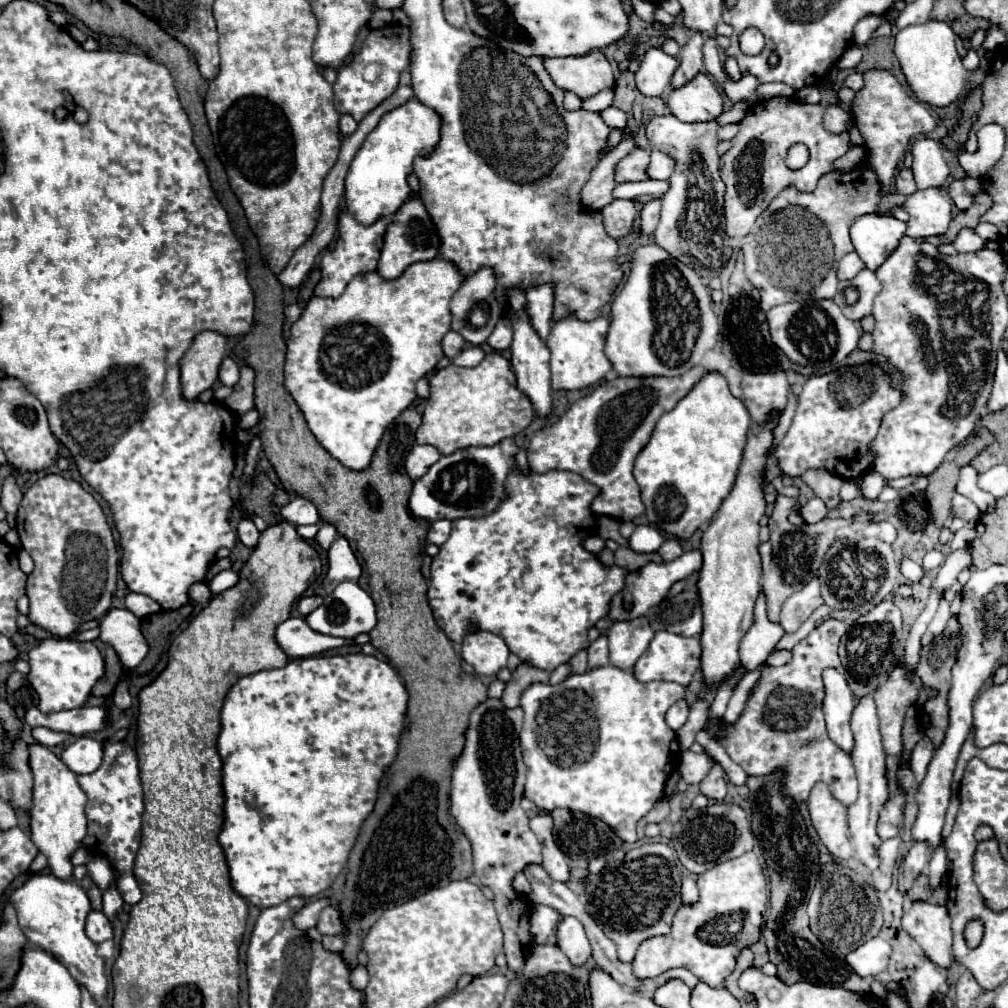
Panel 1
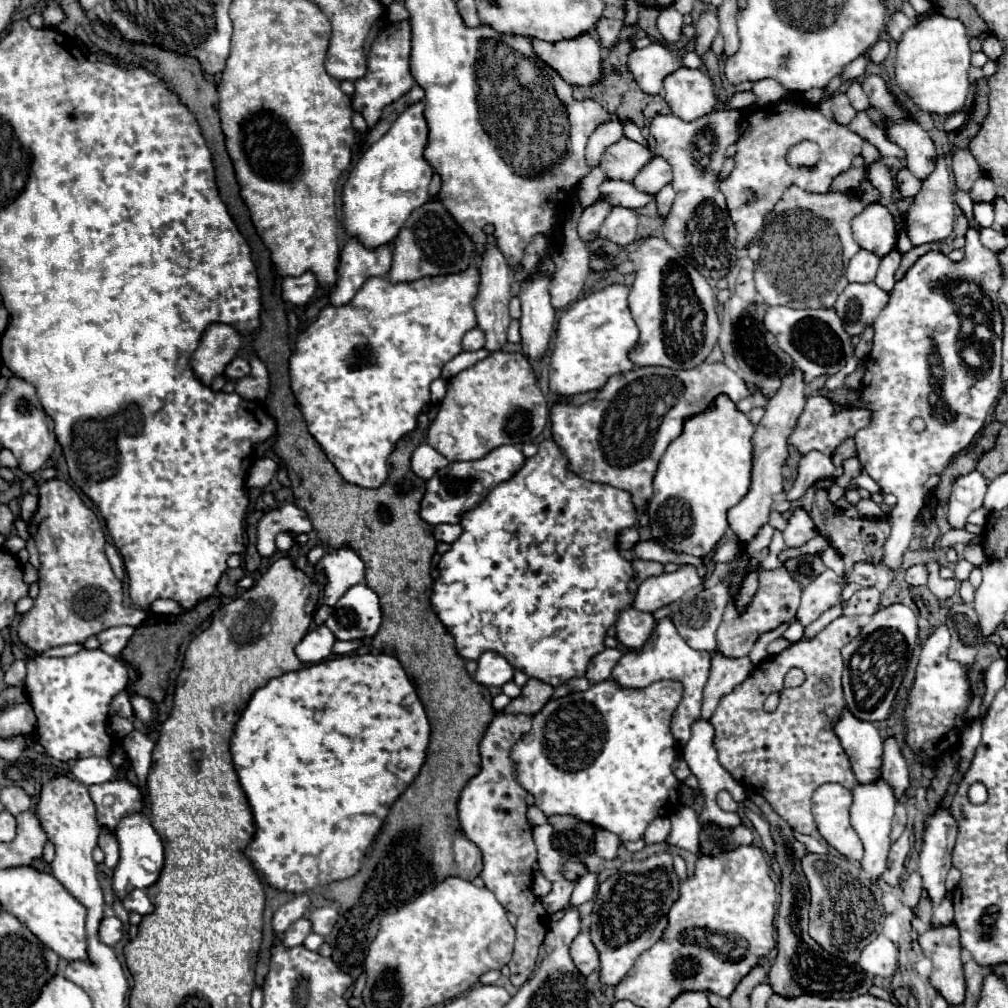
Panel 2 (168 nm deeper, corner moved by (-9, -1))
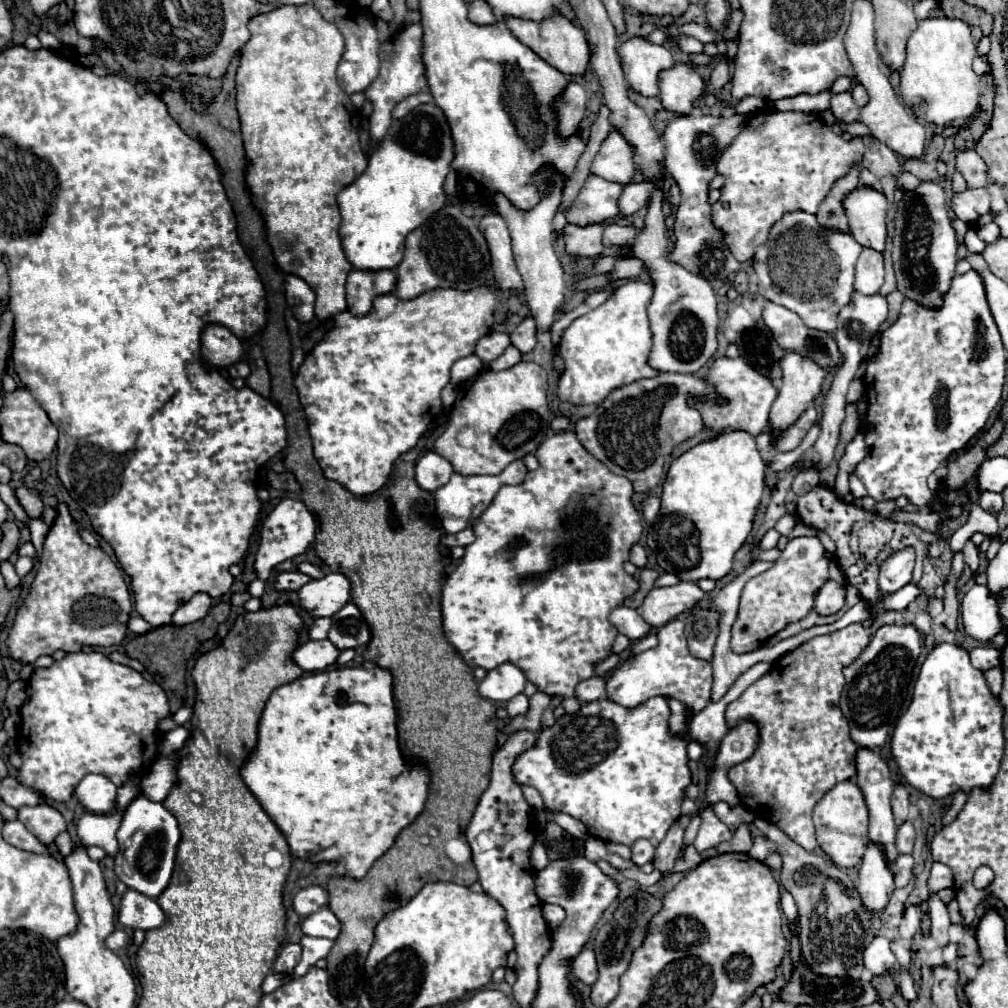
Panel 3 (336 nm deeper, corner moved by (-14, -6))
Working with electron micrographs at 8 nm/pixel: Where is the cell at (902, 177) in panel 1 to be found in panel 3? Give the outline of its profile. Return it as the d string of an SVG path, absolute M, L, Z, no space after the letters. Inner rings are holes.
M902 172L902 174L898 176L898 188L900 188L900 190L914 190L916 186L920 186L920 180L918 180L916 176L912 176L912 174L908 174L908 172Z

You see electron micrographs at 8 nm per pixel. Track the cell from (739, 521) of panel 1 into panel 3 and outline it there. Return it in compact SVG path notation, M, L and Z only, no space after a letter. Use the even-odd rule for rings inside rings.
M786 354L782 360L780 360L780 366L782 366L782 372L784 372L784 378L782 378L782 388L778 392L778 398L774 400L772 404L772 410L770 410L770 438L772 438L772 444L782 436L784 430L788 430L802 414L808 406L812 406L814 398L820 394L822 390L822 380L824 380L824 374L826 370L820 370L820 366L816 366L814 362L808 362L808 358L800 358L798 354Z

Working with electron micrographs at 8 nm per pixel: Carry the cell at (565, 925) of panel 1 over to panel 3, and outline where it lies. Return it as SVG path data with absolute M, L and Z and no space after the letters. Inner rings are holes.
M584 948L572 962L572 974L584 982L584 984L594 984L598 978L598 968L596 968L596 956L592 948Z

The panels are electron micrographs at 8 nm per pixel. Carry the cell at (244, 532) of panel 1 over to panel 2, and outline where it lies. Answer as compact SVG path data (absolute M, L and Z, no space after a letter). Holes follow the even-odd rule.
M285 503L279 509L267 511L259 525L257 525L257 551L261 557L271 557L277 547L275 547L275 537L279 533L311 533L313 527L309 523L309 517L303 509L295 507L293 503Z

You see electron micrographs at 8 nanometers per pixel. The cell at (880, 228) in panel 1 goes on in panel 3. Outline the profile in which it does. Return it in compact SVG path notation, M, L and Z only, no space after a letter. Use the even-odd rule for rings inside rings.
M856 188L844 200L844 208L848 214L848 230L852 236L868 248L884 252L886 248L886 212L888 202L886 196L872 188Z

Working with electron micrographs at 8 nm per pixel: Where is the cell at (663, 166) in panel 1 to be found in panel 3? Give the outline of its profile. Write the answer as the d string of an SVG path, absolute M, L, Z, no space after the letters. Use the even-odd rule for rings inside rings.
M642 180L642 182L630 182L624 186L624 192L620 196L620 214L634 214L642 206L648 206L652 192L660 184L654 180Z

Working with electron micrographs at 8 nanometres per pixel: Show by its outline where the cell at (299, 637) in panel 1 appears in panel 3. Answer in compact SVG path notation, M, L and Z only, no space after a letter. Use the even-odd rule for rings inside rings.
M310 640L302 644L292 658L304 672L318 672L332 666L338 654L340 650L330 640Z

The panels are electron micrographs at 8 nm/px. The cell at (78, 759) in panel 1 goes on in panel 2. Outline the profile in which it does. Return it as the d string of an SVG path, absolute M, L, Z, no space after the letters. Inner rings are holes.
M87 757L87 759L79 759L75 761L71 775L83 783L83 785L95 785L95 783L105 783L111 781L115 775L115 769L111 765L109 759L105 757Z

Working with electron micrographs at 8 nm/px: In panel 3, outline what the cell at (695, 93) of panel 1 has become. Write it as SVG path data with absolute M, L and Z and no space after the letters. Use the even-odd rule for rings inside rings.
M676 64L670 70L662 70L658 86L662 106L682 116L690 114L694 110L694 100L706 92L706 82L692 64Z

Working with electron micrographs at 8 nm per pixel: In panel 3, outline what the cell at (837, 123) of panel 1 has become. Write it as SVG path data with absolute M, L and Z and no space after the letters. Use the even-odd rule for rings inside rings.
M842 92L842 94L834 94L832 96L832 106L830 106L832 114L838 118L838 122L856 122L860 116L860 108L856 106L856 102L852 100L850 92Z

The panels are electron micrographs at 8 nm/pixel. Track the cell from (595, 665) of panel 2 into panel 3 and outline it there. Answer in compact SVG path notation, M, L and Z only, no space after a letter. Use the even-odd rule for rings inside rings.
M592 676L580 682L580 686L576 686L576 698L580 698L580 702L592 702L604 696L606 696L606 676Z

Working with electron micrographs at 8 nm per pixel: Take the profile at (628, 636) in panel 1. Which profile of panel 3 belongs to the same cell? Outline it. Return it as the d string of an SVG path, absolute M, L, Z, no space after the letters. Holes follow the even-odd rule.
M618 606L616 610L612 610L610 622L616 626L620 634L628 636L630 640L640 640L652 630L652 626L638 614L638 610L626 606Z

